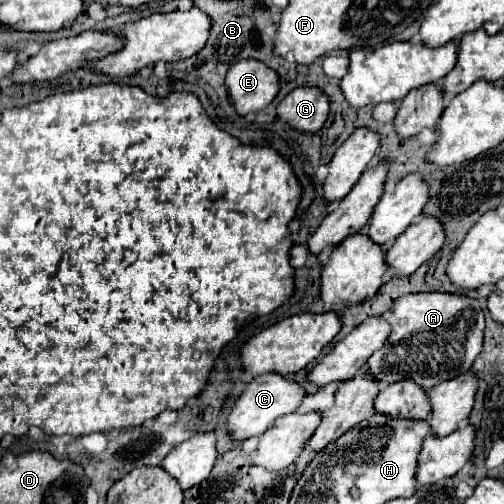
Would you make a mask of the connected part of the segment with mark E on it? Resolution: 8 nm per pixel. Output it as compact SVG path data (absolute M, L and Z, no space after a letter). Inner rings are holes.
M258 60L236 62L226 76L228 96L240 116L266 108L278 94L278 74Z

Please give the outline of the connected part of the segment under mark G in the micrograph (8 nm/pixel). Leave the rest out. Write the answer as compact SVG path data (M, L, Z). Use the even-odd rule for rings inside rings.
M300 86L294 88L276 108L278 120L290 124L290 128L314 134L328 118L328 98L320 88Z

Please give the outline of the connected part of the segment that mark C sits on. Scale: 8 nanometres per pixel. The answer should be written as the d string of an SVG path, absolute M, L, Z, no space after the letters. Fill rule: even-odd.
M264 374L254 378L244 392L240 394L240 398L234 402L226 428L228 428L228 436L236 442L242 442L250 436L258 436L262 434L262 430L266 430L268 426L272 426L272 422L284 414L290 414L296 410L296 406L302 402L304 398L304 390L302 386L298 386L296 382L292 382L290 378L282 378L280 374Z

